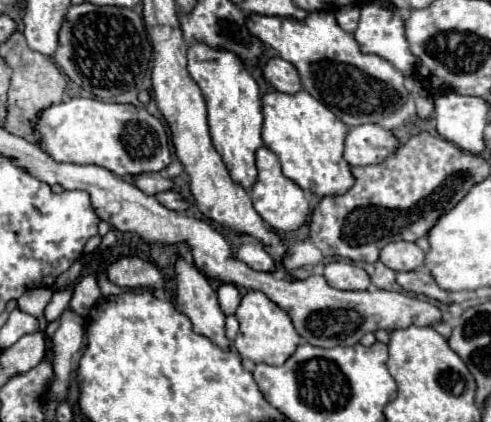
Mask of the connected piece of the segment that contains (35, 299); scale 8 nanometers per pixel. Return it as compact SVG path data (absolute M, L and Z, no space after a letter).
M35 288L35 290L27 290L27 292L17 300L19 310L29 312L29 314L33 314L33 316L39 318L41 330L45 330L45 324L47 324L45 318L43 318L43 310L45 310L47 302L51 300L51 296L53 296L53 290L51 290L51 288Z

